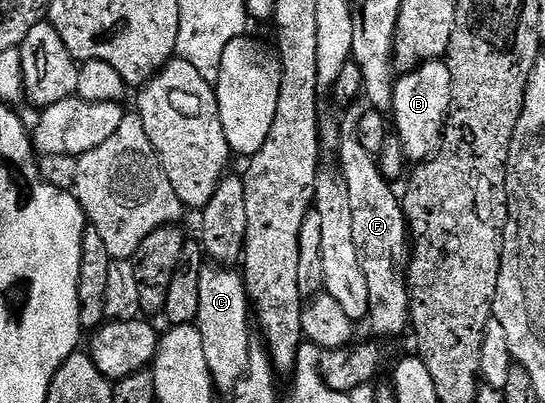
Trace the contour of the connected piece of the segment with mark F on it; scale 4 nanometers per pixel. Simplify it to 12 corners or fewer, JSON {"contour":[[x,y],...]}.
{"contour":[[353,104],[339,119],[339,173],[377,339],[410,326],[408,221],[362,148]]}

